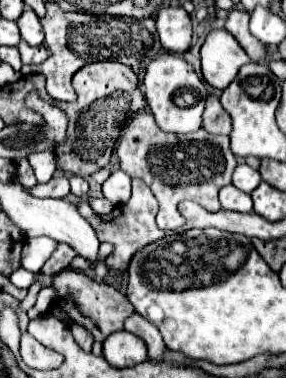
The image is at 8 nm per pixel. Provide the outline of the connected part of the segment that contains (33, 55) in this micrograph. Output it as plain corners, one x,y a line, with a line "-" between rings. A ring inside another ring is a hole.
20,41
20,43
18,43
18,51
20,51
20,57
22,57
24,63
42,63
42,61
46,61
46,57
48,57
44,45
40,45
40,47
30,47
26,41

